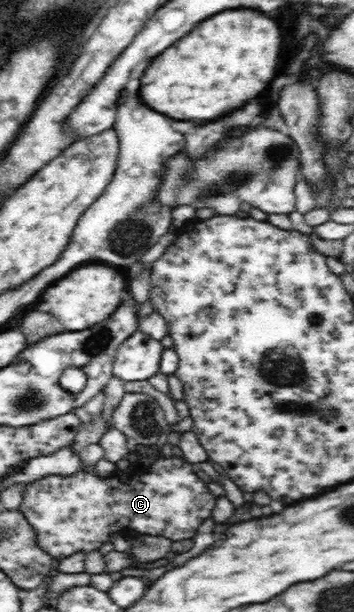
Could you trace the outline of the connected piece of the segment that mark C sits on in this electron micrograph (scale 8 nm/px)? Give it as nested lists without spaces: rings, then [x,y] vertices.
[[[170,450],[165,456],[154,460],[144,472],[133,469],[133,466],[124,470],[118,469],[117,465],[115,468],[108,476],[100,477],[94,468],[87,470],[80,462],[78,472],[70,476],[48,475],[25,486],[24,497],[17,510],[24,513],[29,525],[37,533],[38,544],[50,557],[62,560],[77,552],[90,554],[98,551],[114,533],[126,536],[144,533],[171,541],[192,539],[198,526],[211,518],[217,498],[208,489],[208,484],[198,476],[194,464],[175,451]]]

